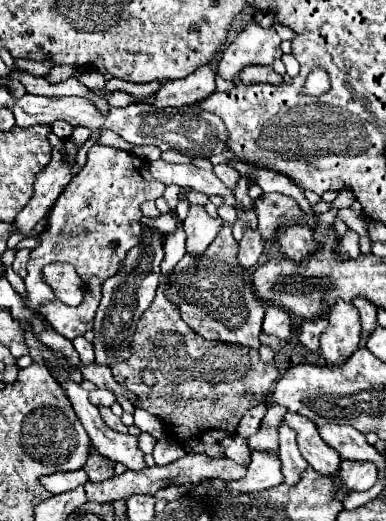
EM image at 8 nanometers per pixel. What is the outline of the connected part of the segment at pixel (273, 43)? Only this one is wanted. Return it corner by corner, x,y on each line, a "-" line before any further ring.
248,23
238,33
238,37
222,51
216,75
226,81
234,81
234,77
248,65
272,65
274,59
282,57
280,41
282,39
272,27

